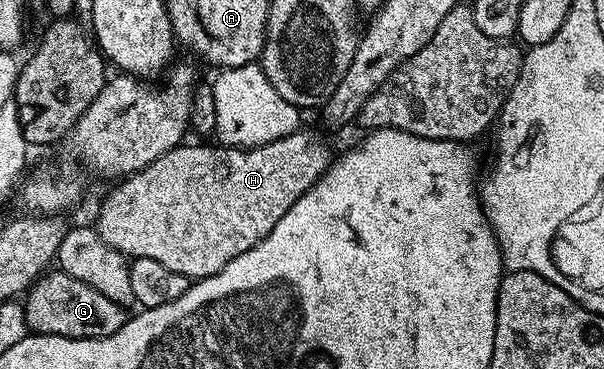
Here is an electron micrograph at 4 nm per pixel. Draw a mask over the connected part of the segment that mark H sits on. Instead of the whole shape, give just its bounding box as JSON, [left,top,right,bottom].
[95,129,331,281]

